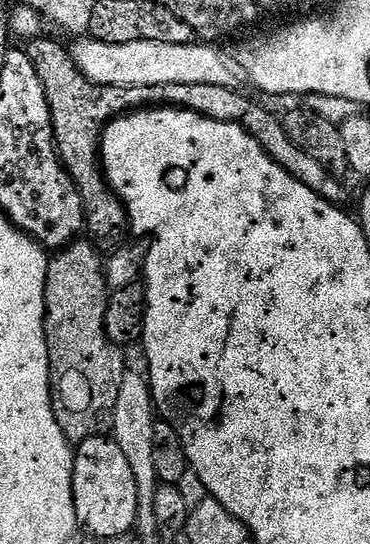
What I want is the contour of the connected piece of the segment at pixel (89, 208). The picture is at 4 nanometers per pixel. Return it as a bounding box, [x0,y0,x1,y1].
[26,36,344,256]

